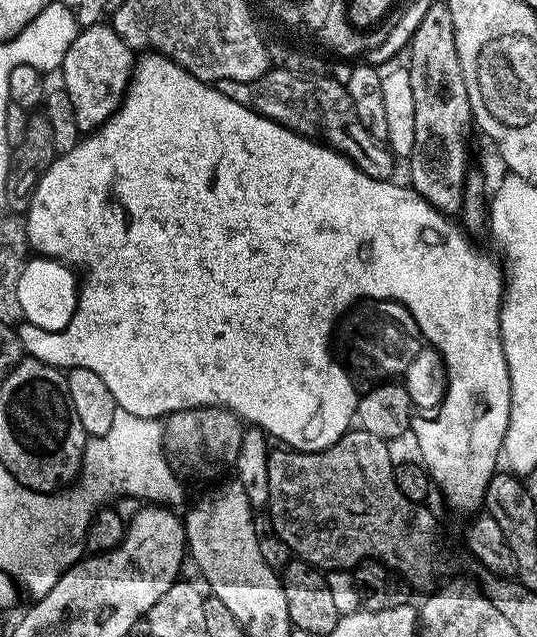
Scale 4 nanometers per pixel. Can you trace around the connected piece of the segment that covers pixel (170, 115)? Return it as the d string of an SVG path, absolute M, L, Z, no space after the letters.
M156 51L146 52L136 58L133 77L121 107L97 130L82 136L71 151L54 156L51 167L47 167L43 179L39 179L29 200L23 220L30 250L42 257L65 262L70 267L82 265L86 273L85 278L80 278L77 305L67 327L61 331L43 331L28 323L16 326L22 350L36 361L54 365L62 371L79 367L95 371L95 375L107 383L111 395L115 395L117 408L131 415L164 419L184 409L219 405L222 409L230 409L252 428L264 429L274 442L277 440L282 446L299 453L314 453L331 447L349 432L357 415L358 386L349 376L348 368L338 358L337 362L329 350L329 340L335 337L333 324L337 316L339 321L346 310L360 302L357 301L360 297L396 303L417 326L422 338L441 353L448 377L444 404L435 413L437 422L433 425L433 433L425 437L423 464L436 488L449 496L455 508L480 510L487 487L499 469L511 415L511 375L507 371L507 355L503 355L503 339L499 331L501 303L505 300L505 270L496 256L493 258L477 249L476 243L469 238L472 236L450 214L431 207L431 203L408 184L396 185L395 182L393 179L371 179L371 175L359 171L344 153L337 153L329 145L299 135L242 107L235 103L235 99L227 99L227 95L220 93L210 82L200 81L170 57Z

